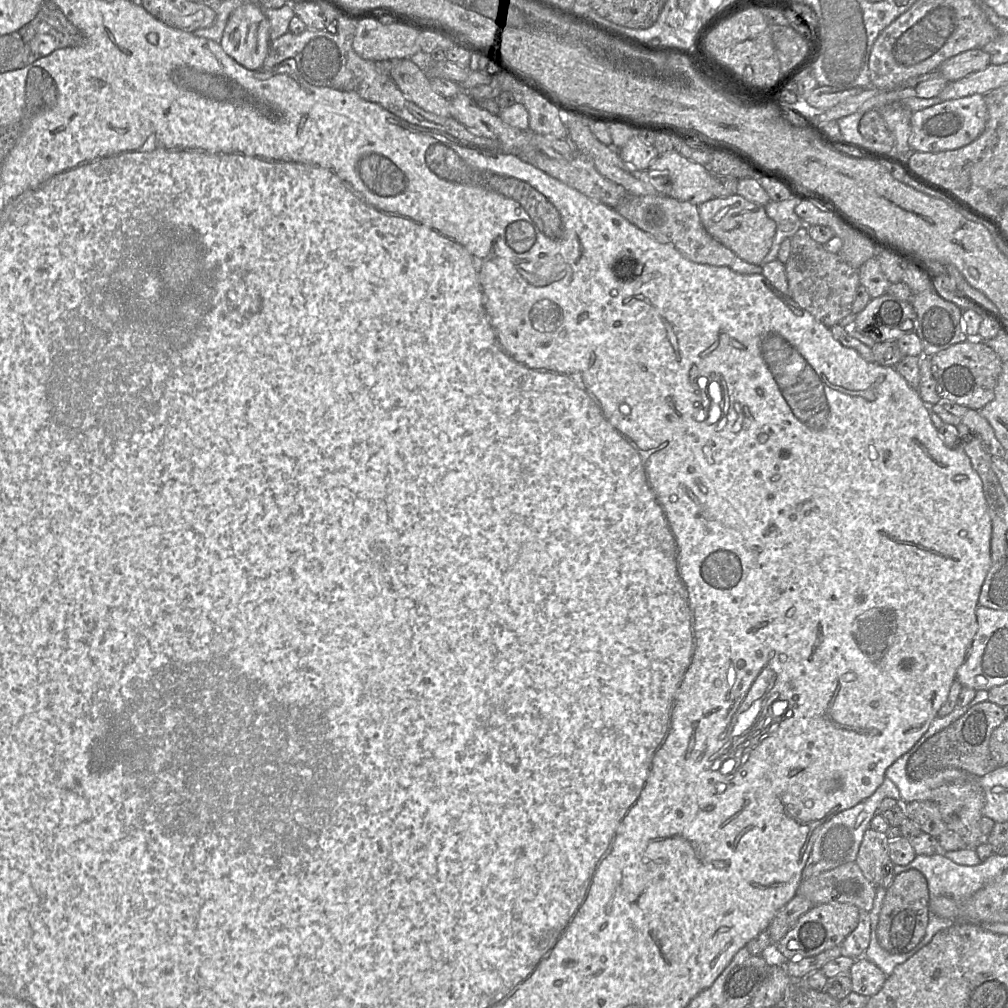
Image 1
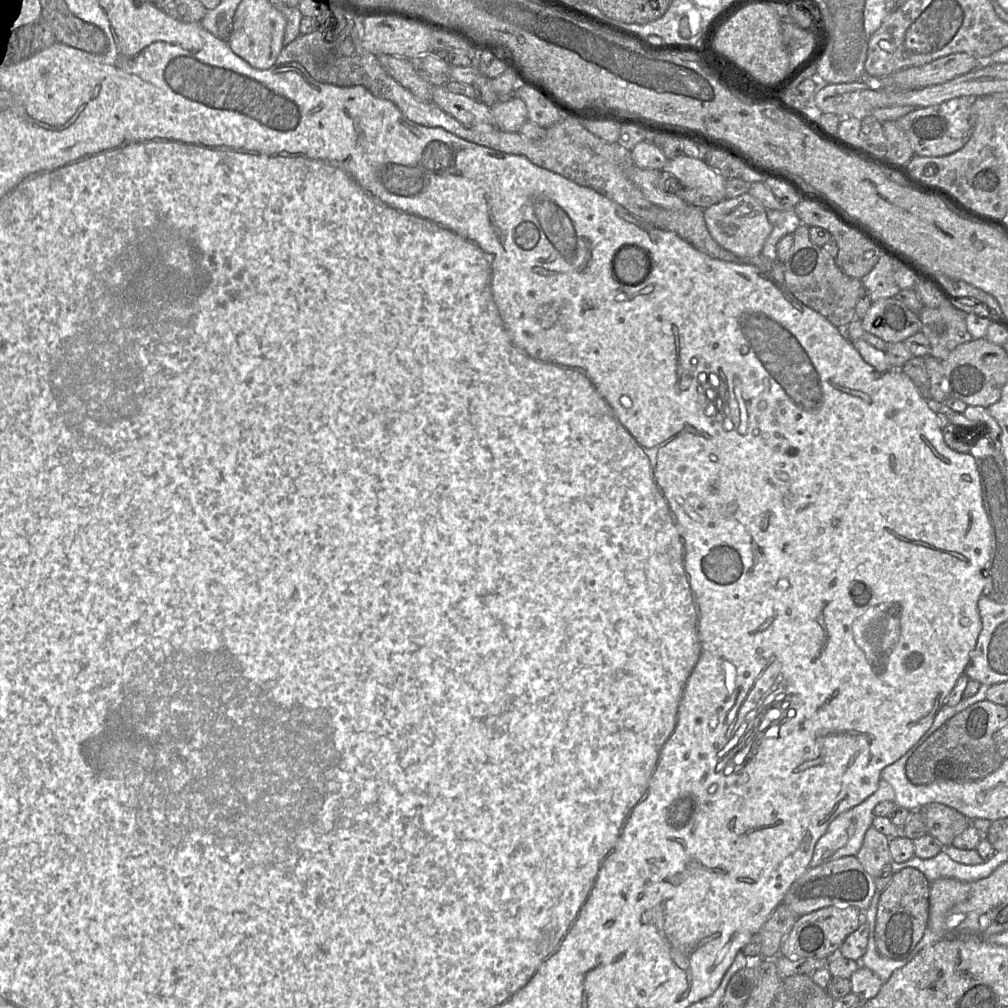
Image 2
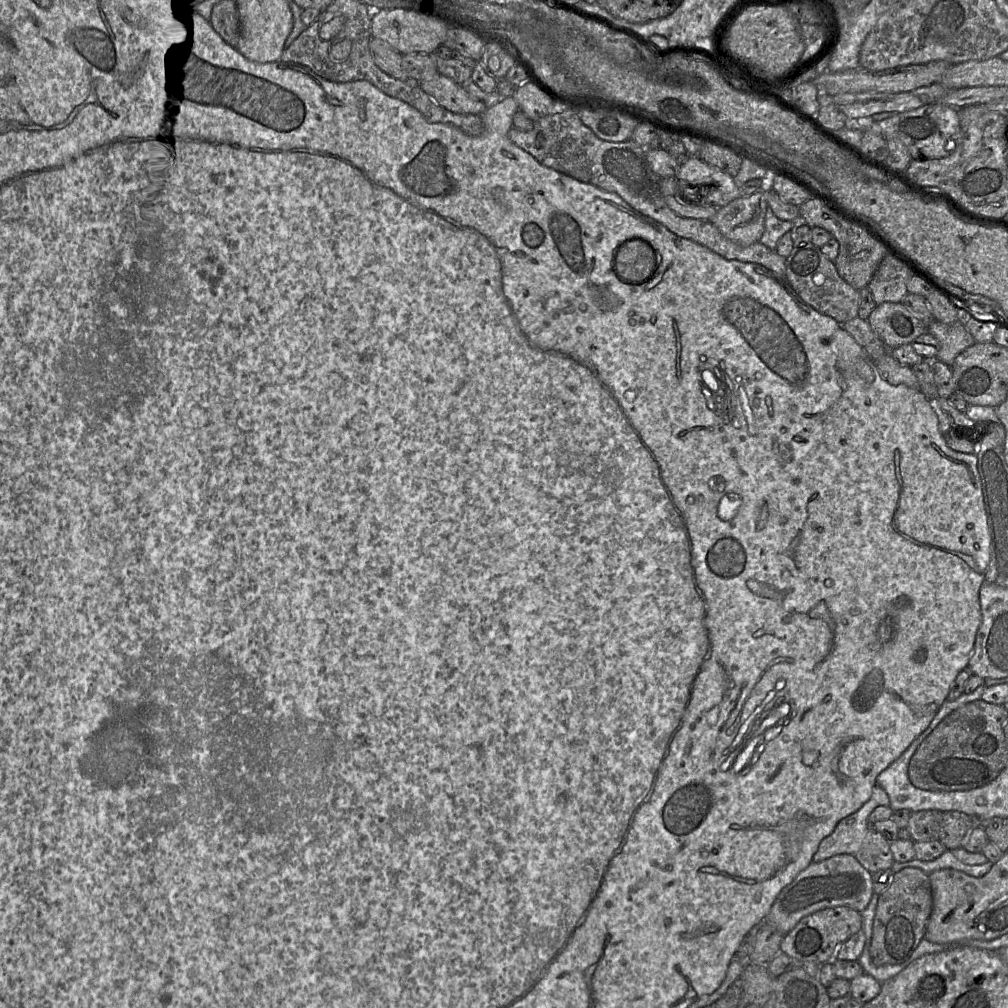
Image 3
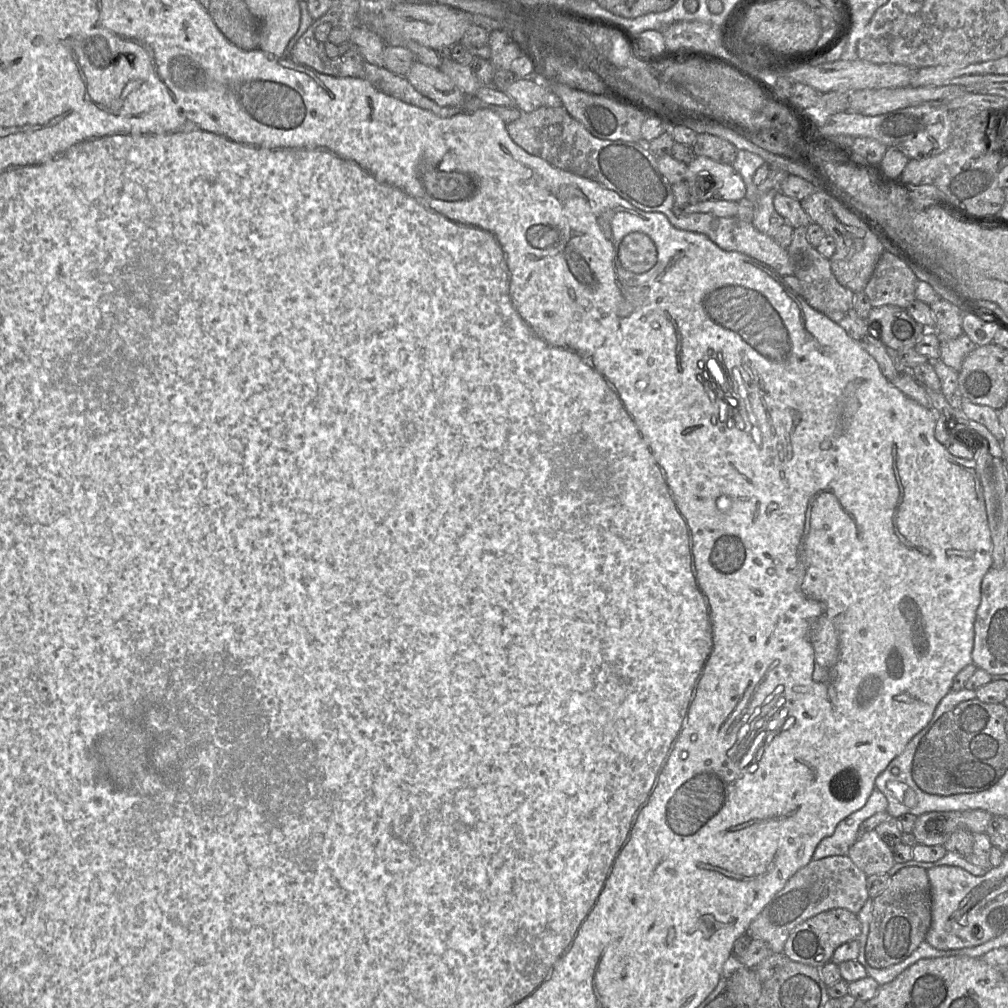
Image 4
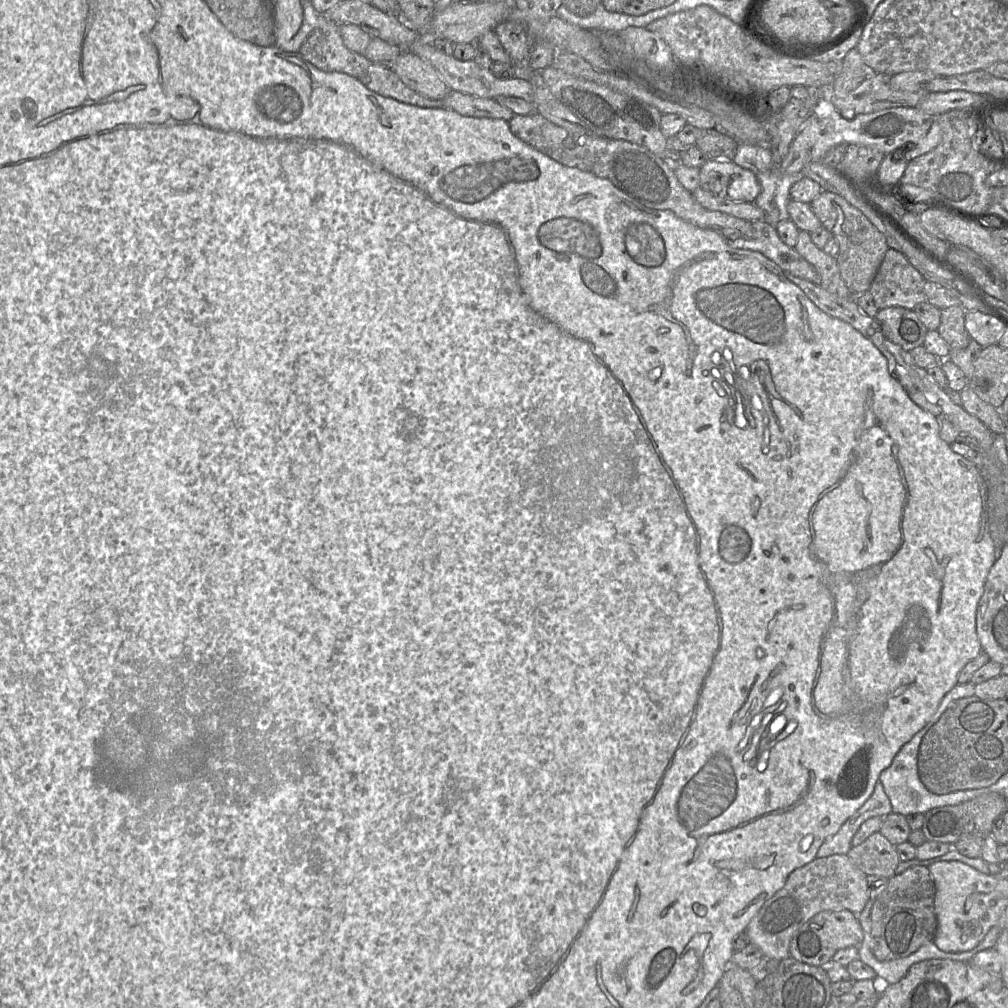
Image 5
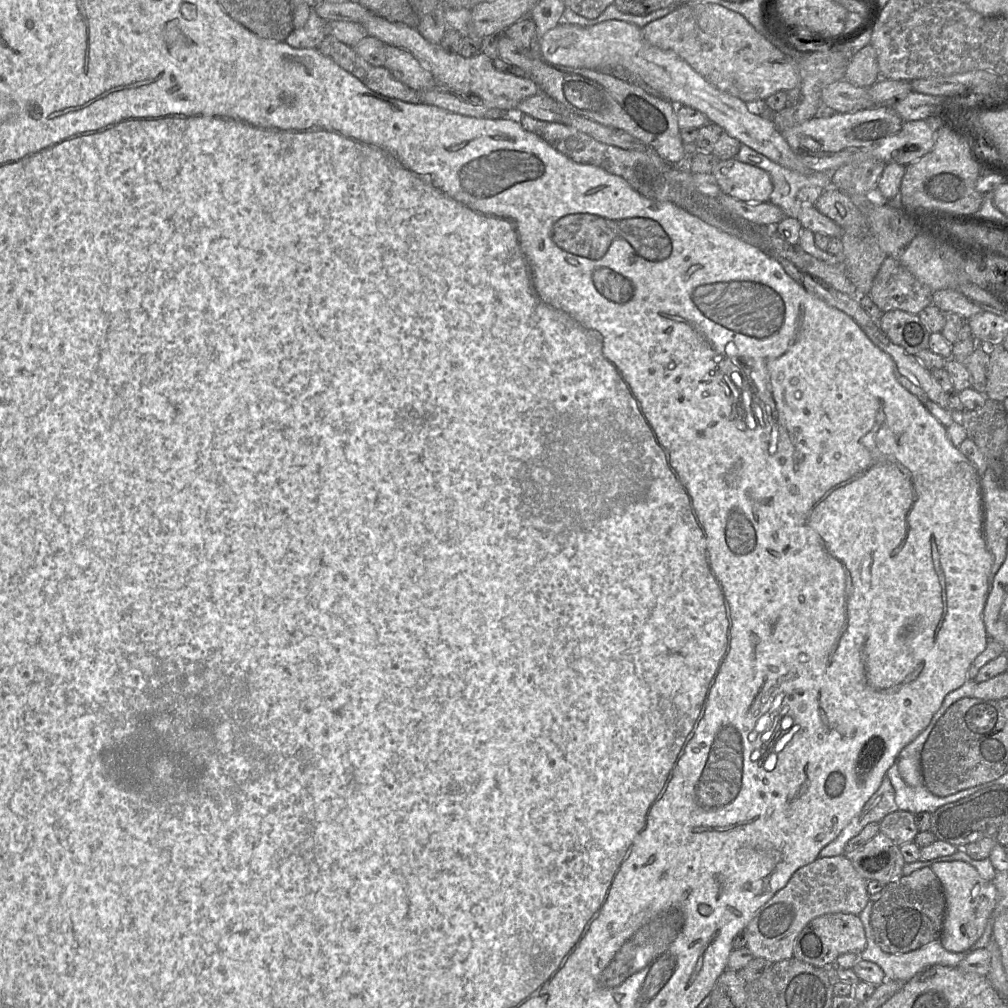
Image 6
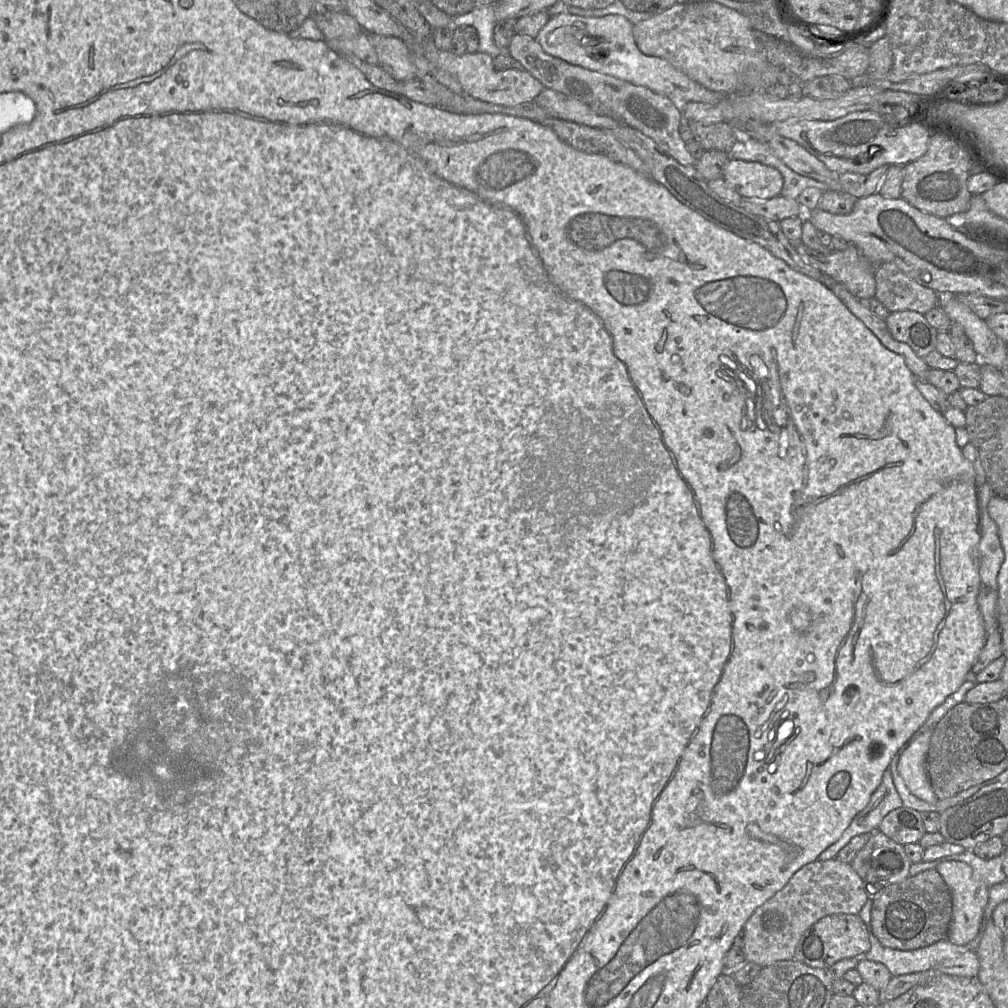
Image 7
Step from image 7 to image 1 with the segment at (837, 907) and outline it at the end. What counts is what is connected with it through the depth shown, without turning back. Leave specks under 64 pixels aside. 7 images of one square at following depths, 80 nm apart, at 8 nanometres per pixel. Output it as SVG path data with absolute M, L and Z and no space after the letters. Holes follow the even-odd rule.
M848 862L802 880L796 894L806 897L813 905L846 903L869 912L876 888L865 878L856 862Z

